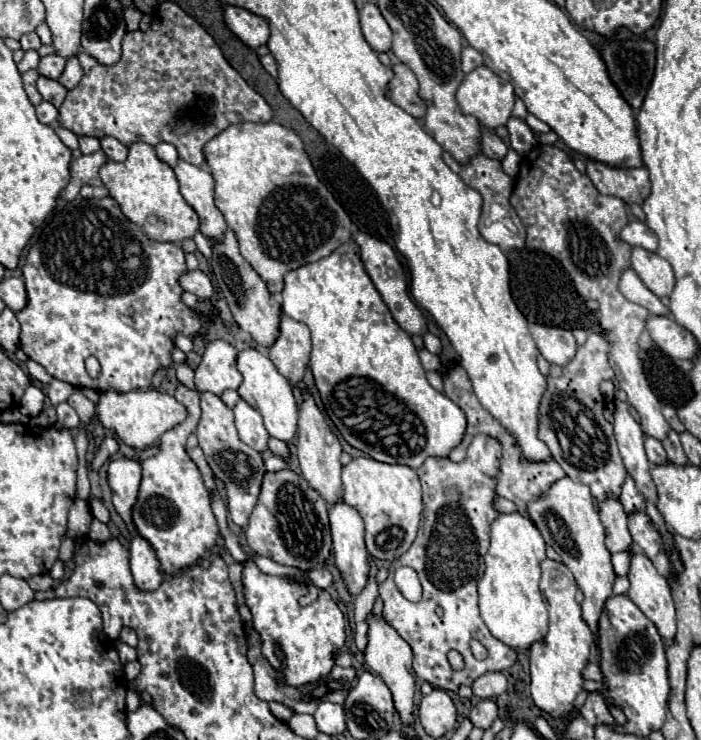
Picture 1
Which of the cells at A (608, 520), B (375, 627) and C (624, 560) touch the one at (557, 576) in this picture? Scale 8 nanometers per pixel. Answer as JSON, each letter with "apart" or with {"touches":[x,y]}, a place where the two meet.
{"A":"apart","B":"apart","C":"apart"}

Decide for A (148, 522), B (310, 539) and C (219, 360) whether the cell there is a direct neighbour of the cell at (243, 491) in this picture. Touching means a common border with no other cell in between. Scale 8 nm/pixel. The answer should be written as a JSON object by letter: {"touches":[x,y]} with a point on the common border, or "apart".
{"A":{"touches":[200,409]},"B":{"touches":[256,501]},"C":{"touches":[212,393]}}

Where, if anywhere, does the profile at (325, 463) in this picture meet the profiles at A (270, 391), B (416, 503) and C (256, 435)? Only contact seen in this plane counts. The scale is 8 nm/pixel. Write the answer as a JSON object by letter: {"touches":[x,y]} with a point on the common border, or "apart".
{"A":{"touches":[297,422]},"B":{"touches":[342,482]},"C":"apart"}

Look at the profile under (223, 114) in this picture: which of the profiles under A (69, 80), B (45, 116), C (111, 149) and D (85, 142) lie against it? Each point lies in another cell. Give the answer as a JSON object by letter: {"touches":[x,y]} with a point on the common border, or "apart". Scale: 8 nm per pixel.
{"A":{"touches":[82,73]},"B":{"touches":[58,115]},"C":{"touches":[116,139]},"D":{"touches":[89,136]}}

